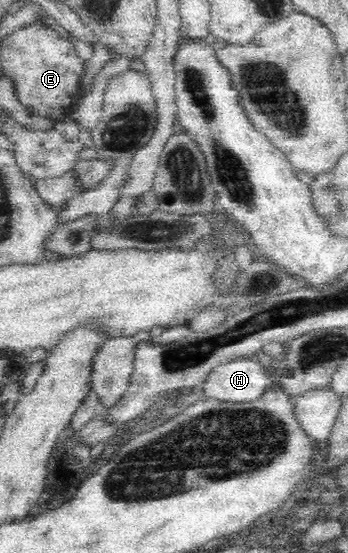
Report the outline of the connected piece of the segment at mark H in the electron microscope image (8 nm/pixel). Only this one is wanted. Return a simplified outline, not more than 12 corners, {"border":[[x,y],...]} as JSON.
{"border":[[237,357],[209,371],[209,399],[259,399],[269,379],[256,358]]}

